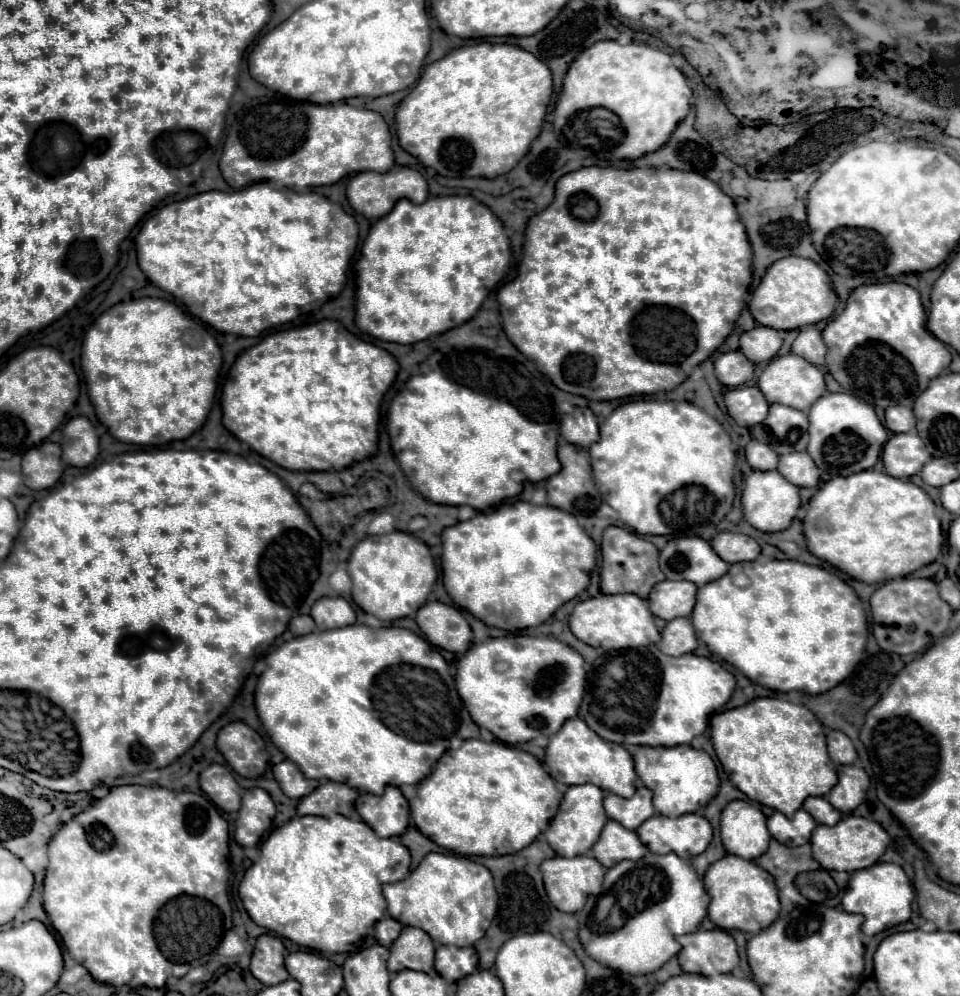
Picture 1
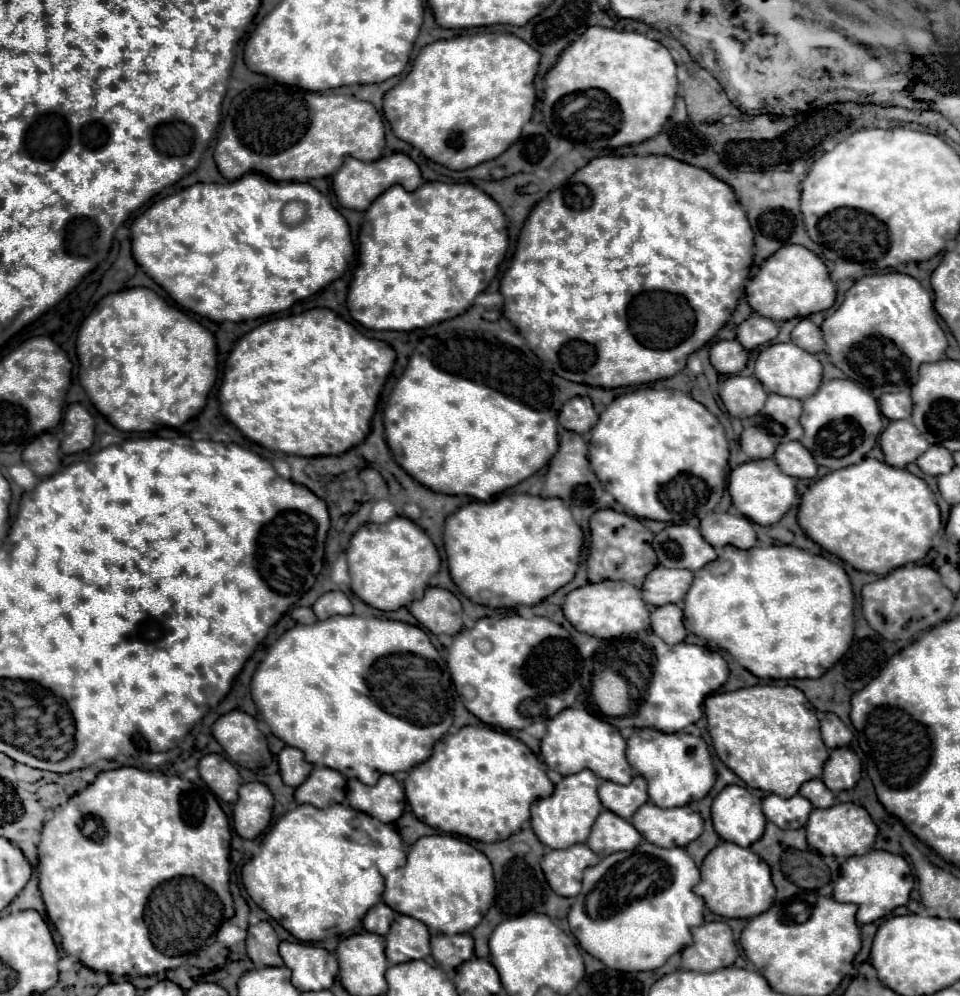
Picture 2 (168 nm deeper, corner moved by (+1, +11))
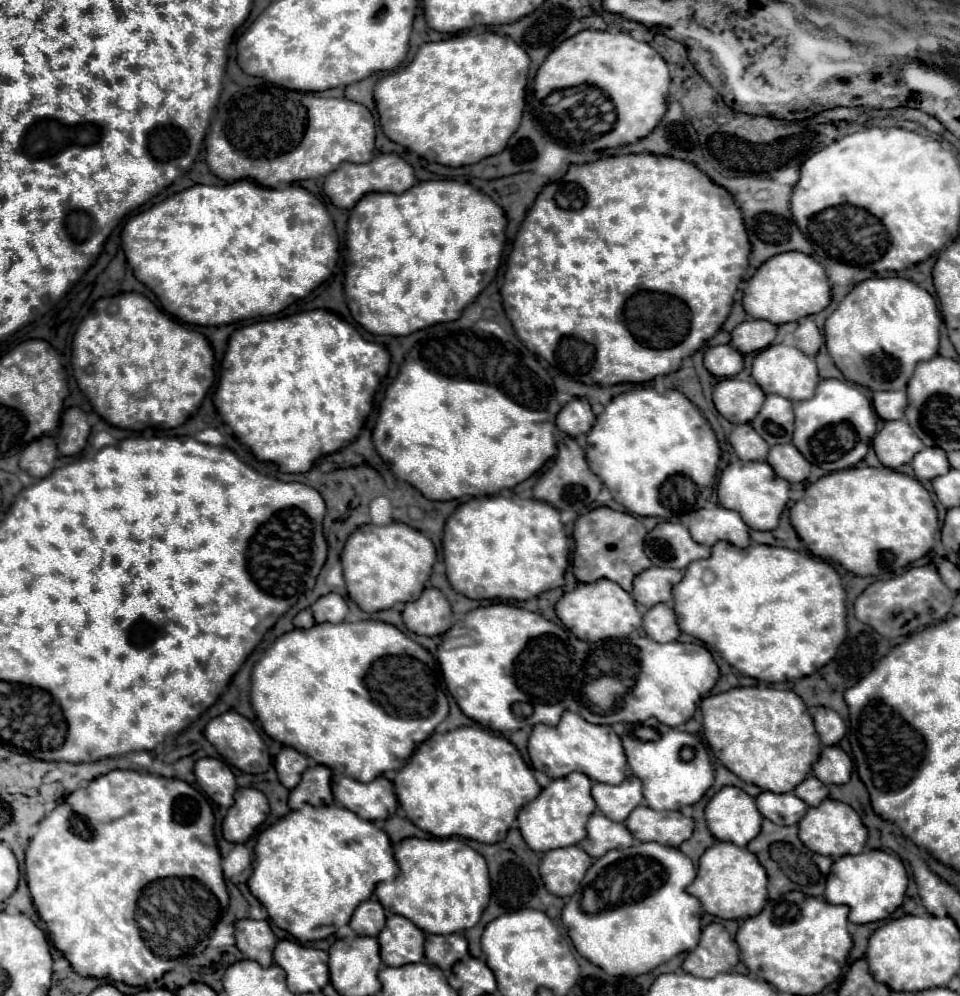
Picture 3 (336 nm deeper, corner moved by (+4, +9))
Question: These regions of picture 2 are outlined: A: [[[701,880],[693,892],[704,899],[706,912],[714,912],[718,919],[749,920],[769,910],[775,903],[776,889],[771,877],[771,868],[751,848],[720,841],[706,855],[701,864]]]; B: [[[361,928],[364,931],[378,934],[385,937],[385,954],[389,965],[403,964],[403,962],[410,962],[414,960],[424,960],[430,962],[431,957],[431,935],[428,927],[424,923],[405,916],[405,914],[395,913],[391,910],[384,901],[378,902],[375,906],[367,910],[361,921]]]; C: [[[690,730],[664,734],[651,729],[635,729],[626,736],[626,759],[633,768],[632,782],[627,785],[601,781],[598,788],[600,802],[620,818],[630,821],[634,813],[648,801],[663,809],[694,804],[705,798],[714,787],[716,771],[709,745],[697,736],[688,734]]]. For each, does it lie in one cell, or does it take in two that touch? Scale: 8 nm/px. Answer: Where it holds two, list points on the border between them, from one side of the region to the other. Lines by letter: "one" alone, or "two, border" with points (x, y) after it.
A: one
B: two, border (397, 913), (390, 923), (385, 937)
C: two, border (634, 774), (639, 774), (645, 780), (649, 800)

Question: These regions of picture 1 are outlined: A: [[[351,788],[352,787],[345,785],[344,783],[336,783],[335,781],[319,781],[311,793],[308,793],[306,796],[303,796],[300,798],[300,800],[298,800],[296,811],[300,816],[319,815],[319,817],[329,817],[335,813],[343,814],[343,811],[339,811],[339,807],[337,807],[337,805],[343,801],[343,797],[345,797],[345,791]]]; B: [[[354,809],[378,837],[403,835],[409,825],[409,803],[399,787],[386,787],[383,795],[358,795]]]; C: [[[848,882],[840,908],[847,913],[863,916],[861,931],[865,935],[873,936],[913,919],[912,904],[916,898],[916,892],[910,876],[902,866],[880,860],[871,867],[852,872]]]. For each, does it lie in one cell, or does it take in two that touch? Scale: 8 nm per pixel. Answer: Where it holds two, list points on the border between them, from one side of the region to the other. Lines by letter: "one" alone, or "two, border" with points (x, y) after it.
A: one
B: one
C: one

